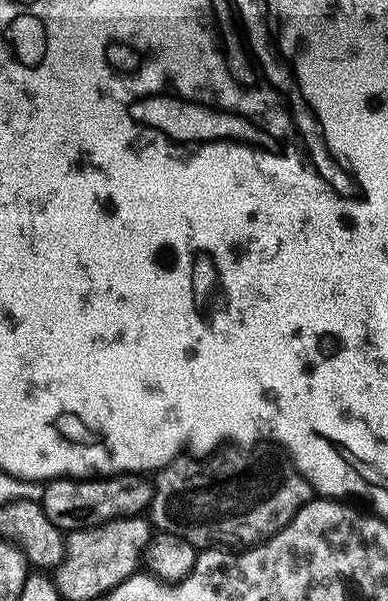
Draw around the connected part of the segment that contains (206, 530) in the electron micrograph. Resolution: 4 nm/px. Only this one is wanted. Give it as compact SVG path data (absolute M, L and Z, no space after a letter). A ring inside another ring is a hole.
M226 449L221 453L211 454L209 457L179 457L173 459L166 467L158 468L152 479L154 496L148 508L148 518L159 532L174 535L188 542L195 549L245 549L259 543L265 543L271 535L275 535L300 508L309 503L312 498L310 482L298 473L293 463L286 458L285 454L274 451L258 451L262 449Z

